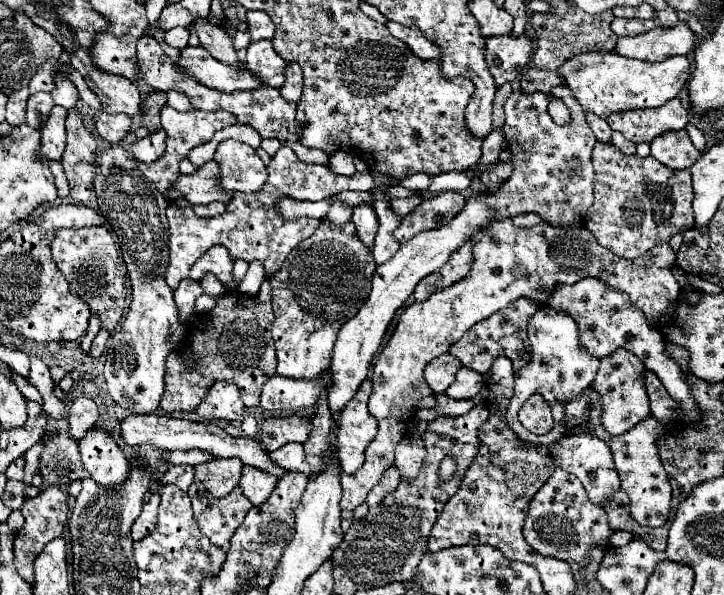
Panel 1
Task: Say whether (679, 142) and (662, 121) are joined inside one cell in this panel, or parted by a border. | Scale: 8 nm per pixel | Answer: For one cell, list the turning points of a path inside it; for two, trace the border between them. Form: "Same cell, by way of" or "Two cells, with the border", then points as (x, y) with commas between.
Two cells, with the border (650, 143), (654, 138), (656, 138), (656, 136), (661, 136), (662, 134), (668, 133), (672, 130), (686, 129)

